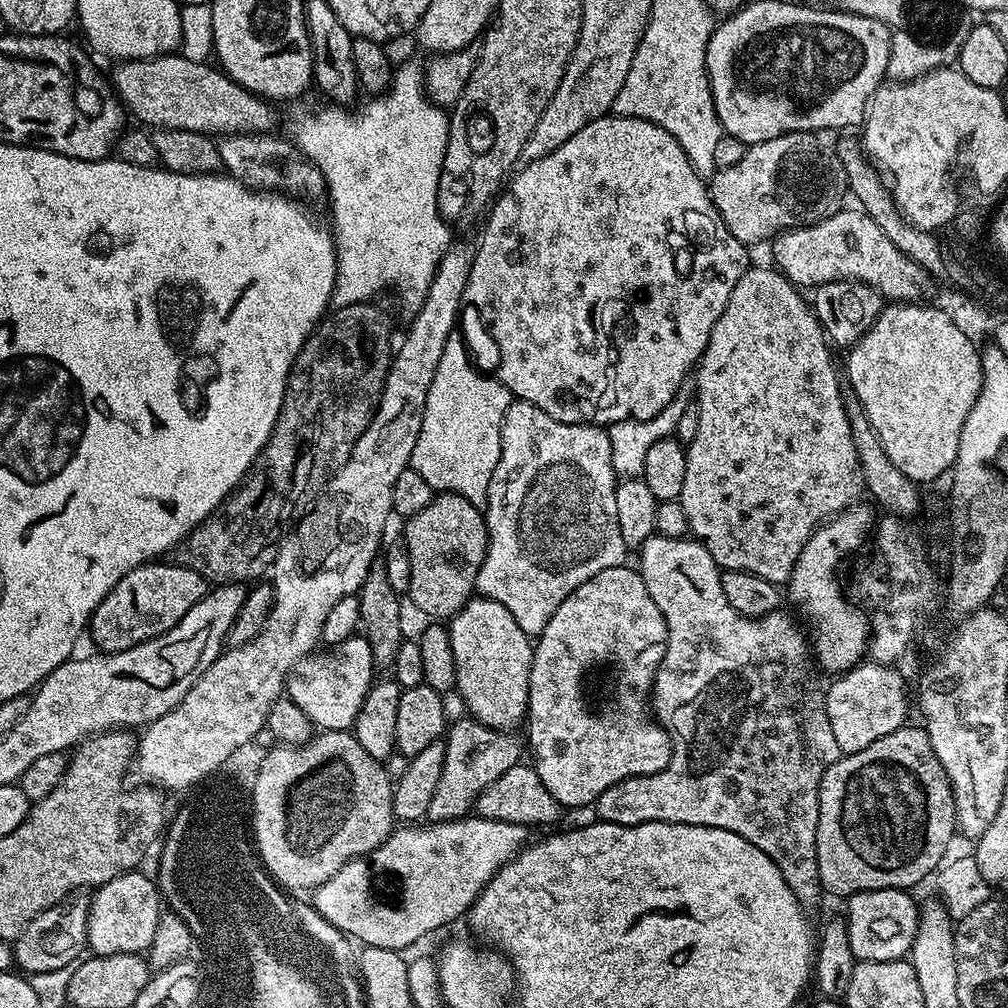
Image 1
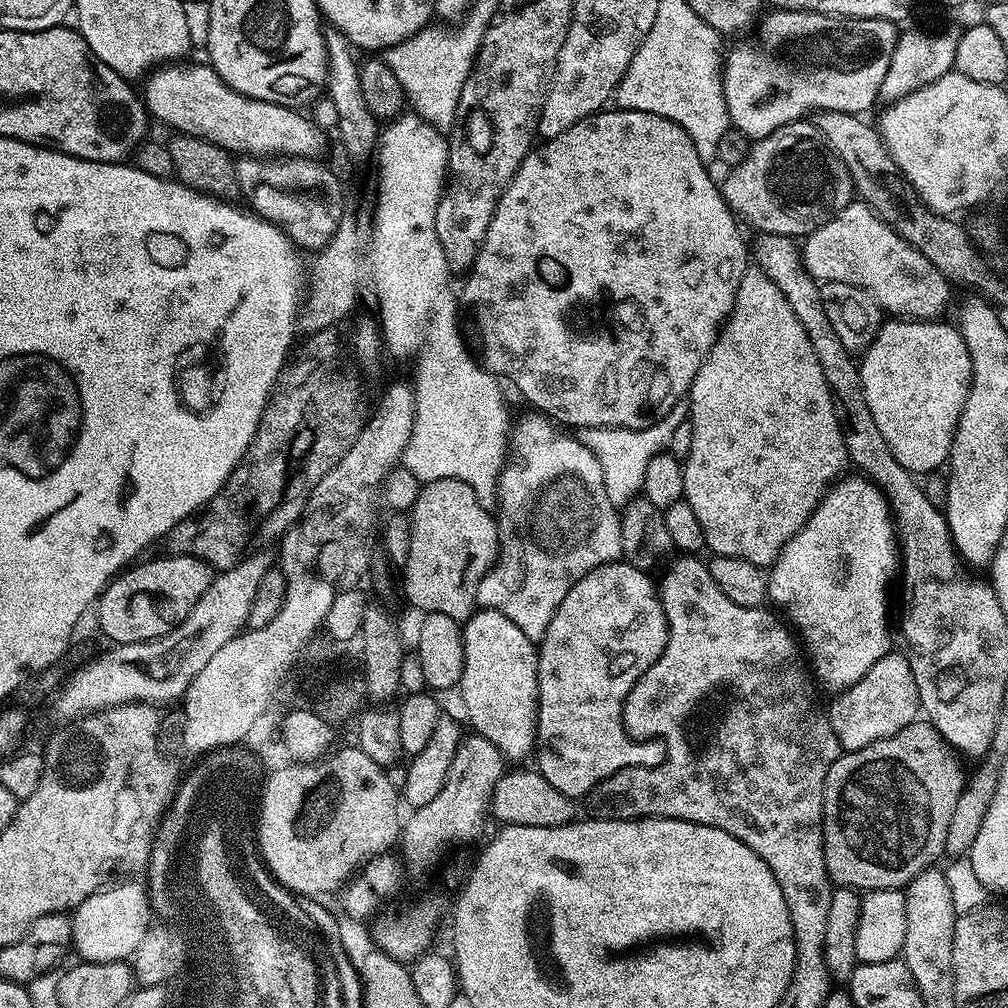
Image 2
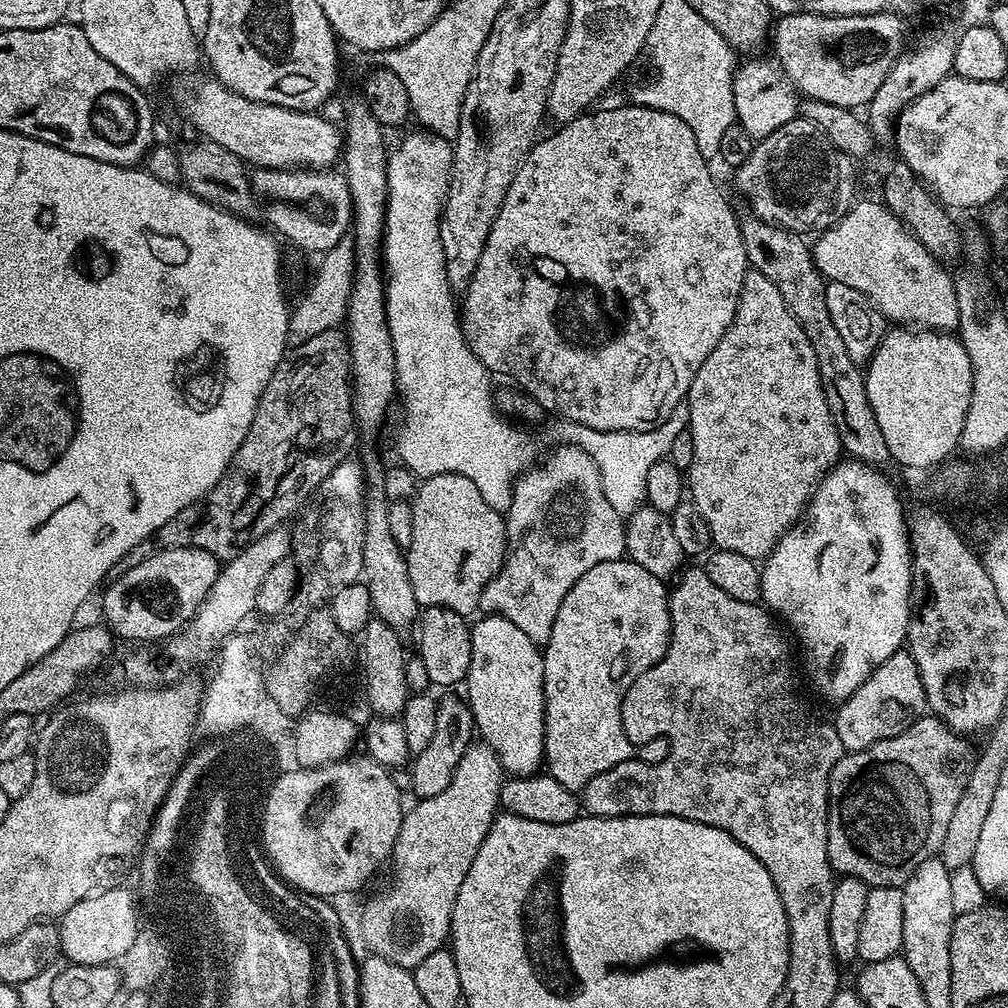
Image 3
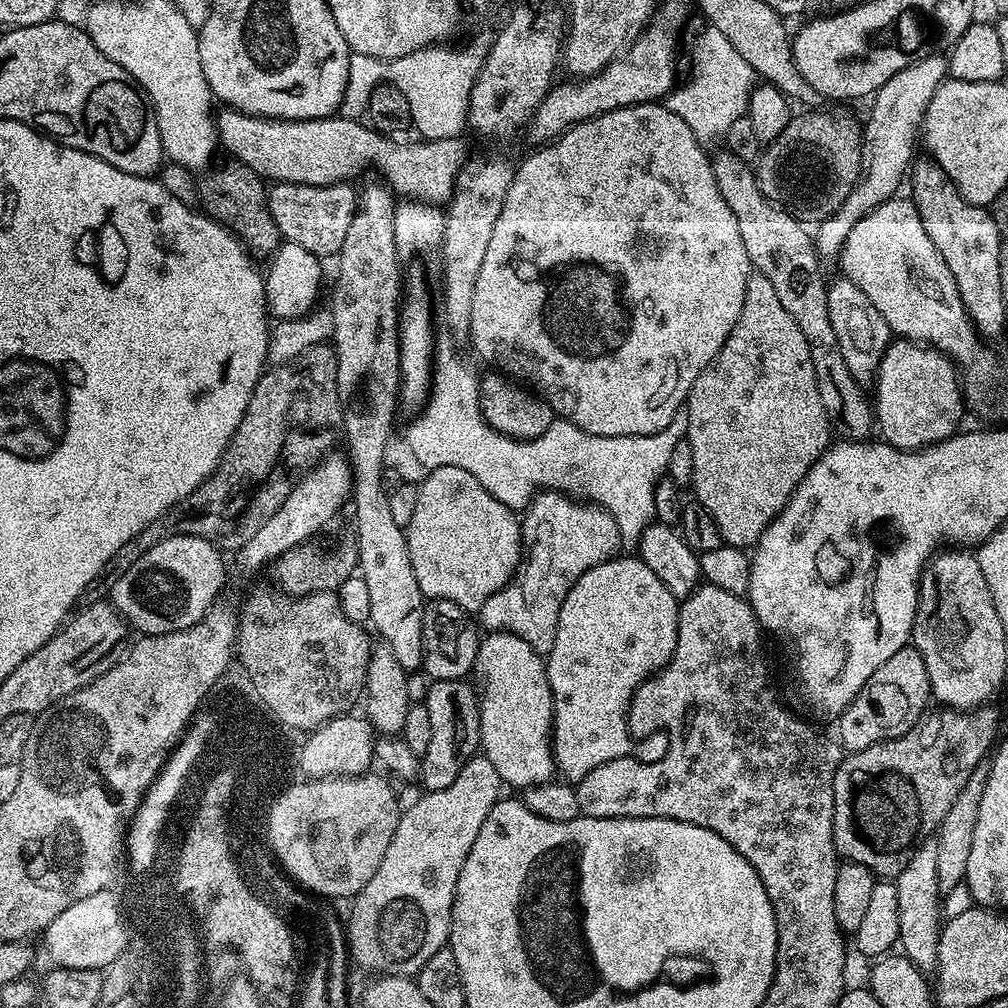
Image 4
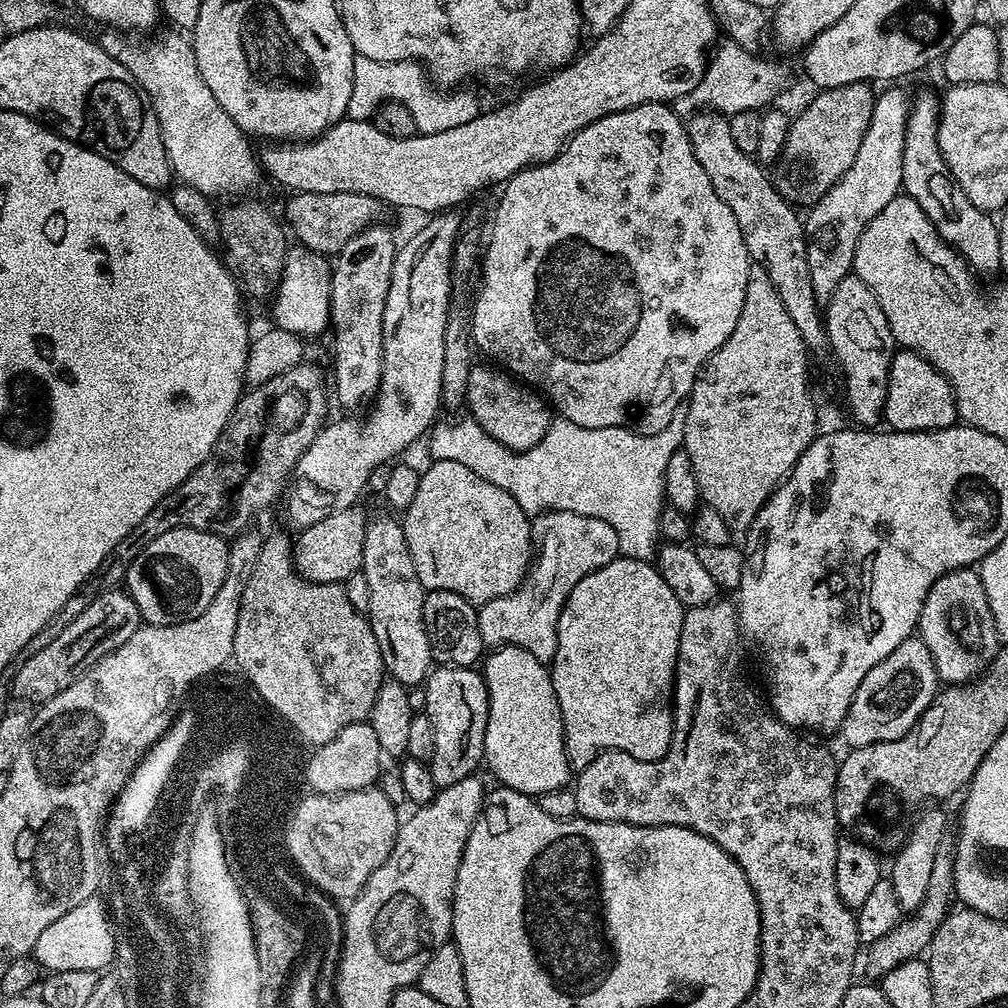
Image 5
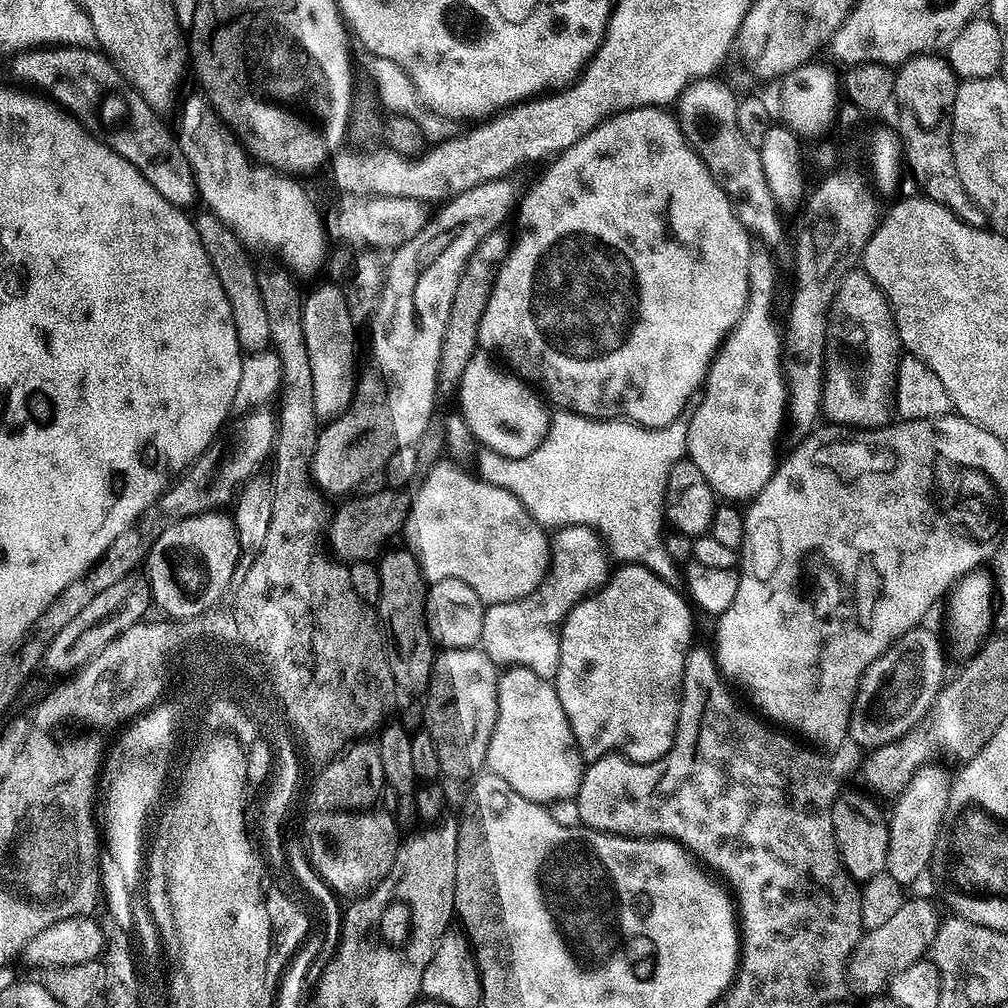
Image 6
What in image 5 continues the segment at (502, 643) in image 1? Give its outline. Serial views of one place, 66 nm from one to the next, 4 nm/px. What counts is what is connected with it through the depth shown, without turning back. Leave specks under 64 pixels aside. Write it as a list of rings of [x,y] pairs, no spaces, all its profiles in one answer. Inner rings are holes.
[[[513,644],[489,651],[483,657],[483,664],[482,675],[488,691],[486,768],[488,764],[503,787],[533,798],[550,790],[569,787],[570,765],[564,745],[564,723],[549,665]]]

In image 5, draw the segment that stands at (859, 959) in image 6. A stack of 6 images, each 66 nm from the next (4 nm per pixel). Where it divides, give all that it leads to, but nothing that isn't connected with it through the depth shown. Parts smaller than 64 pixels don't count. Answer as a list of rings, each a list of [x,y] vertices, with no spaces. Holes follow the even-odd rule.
[[[942,846],[934,858],[934,870],[930,873],[930,886],[922,906],[918,906],[915,912],[905,915],[900,923],[894,926],[894,930],[890,930],[890,934],[878,938],[878,942],[867,945],[868,972],[870,975],[876,976],[872,978],[882,978],[887,972],[894,970],[894,966],[898,966],[907,960],[923,957],[929,951],[938,926],[950,911],[948,896],[950,900],[955,890],[956,861],[954,852],[951,847]]]

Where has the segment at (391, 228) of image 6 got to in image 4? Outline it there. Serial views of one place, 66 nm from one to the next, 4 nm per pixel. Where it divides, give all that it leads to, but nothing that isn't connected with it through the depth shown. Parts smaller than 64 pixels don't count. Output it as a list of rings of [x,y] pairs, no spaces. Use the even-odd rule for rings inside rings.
[[[349,183],[328,184],[325,187],[309,184],[277,184],[267,193],[268,209],[283,239],[297,242],[321,258],[337,255],[350,230],[356,212],[356,192]]]

